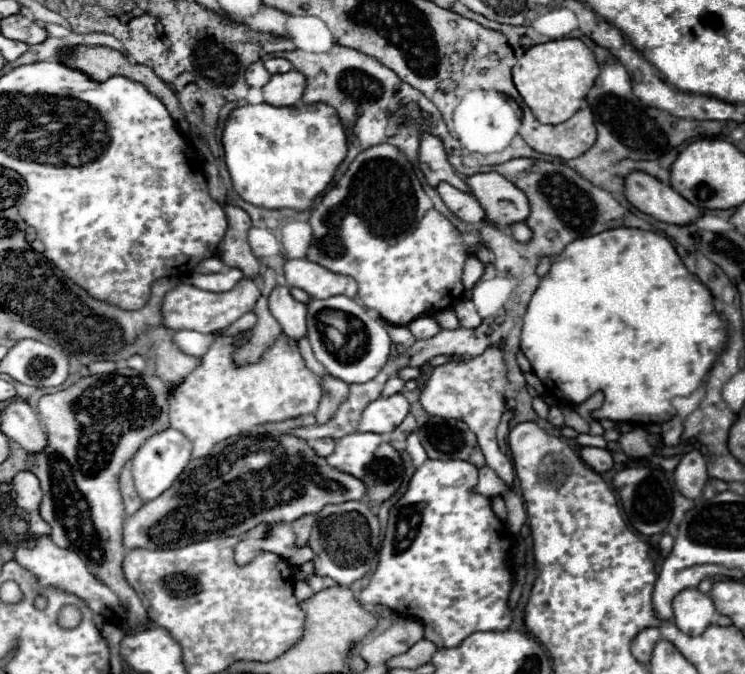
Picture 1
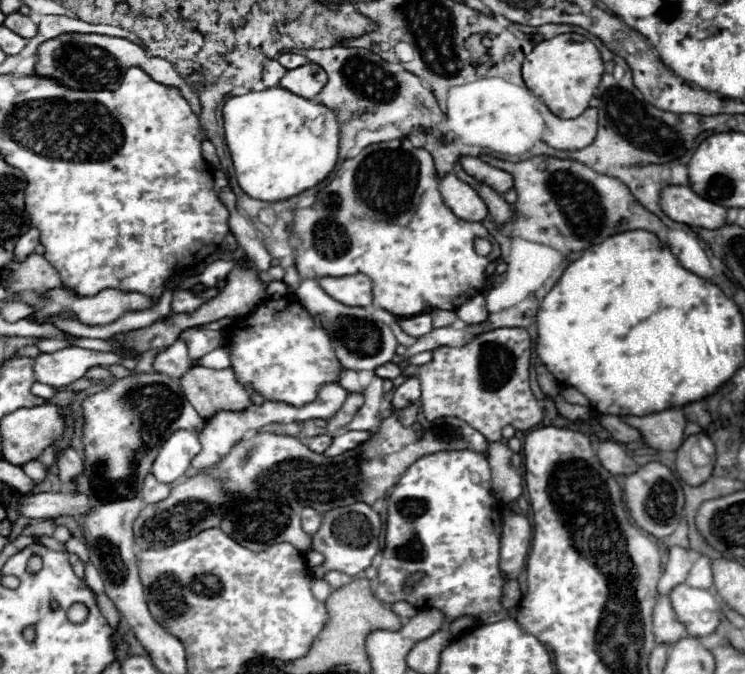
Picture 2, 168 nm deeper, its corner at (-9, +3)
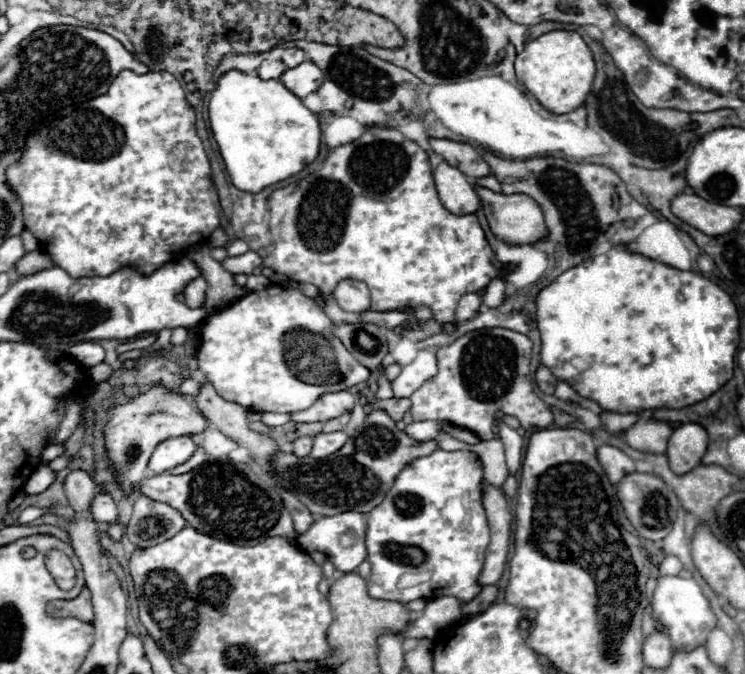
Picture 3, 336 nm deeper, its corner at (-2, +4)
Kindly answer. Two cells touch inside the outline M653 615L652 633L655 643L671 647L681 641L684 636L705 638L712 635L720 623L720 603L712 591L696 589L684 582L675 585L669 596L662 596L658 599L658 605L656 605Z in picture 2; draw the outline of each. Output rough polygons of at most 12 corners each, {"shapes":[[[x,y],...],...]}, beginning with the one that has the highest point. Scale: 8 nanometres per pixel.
{"shapes":[[[684,582],[669,598],[687,636],[705,638],[720,623],[712,591]],[[669,596],[658,599],[652,633],[656,644],[671,647],[687,636]]]}

